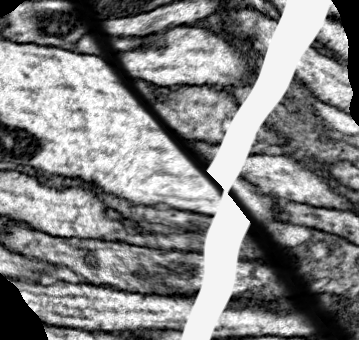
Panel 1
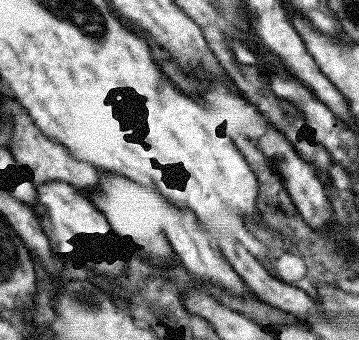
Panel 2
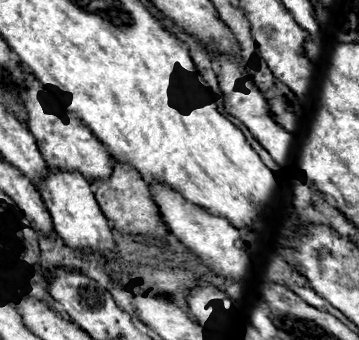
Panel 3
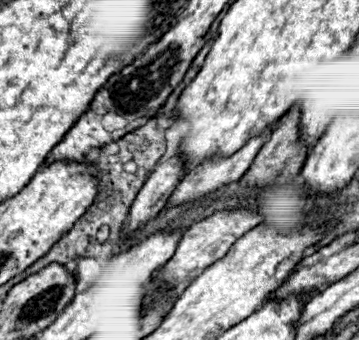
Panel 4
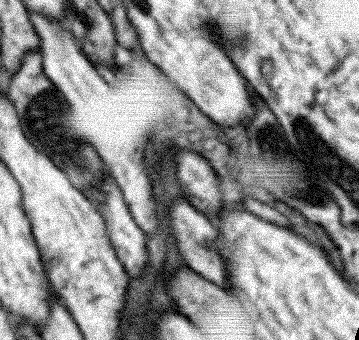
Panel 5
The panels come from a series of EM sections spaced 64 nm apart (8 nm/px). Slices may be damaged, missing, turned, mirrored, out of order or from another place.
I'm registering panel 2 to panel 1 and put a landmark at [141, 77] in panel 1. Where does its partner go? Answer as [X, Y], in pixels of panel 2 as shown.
[84, 205]

